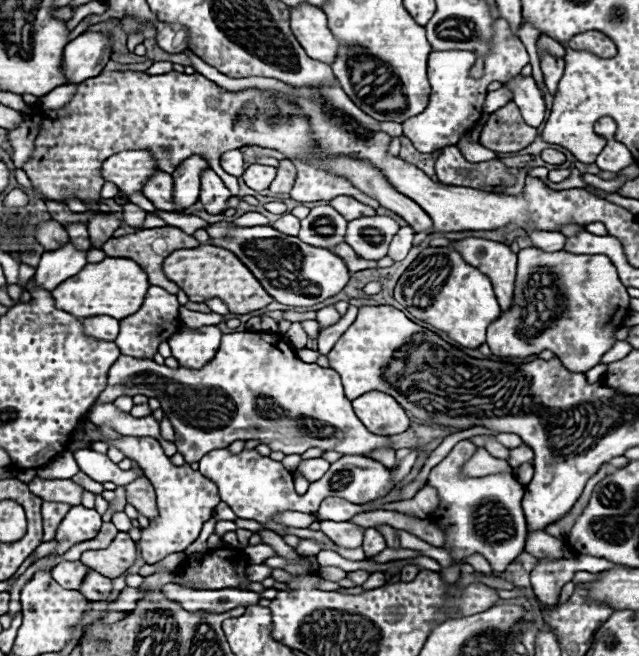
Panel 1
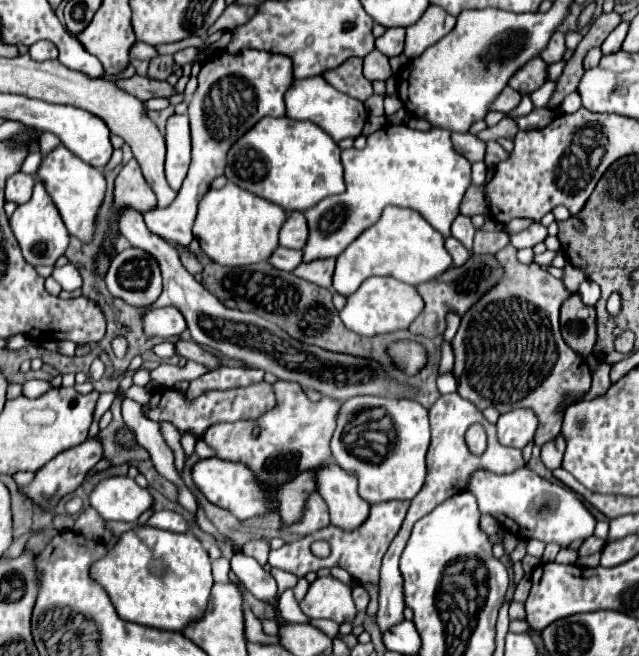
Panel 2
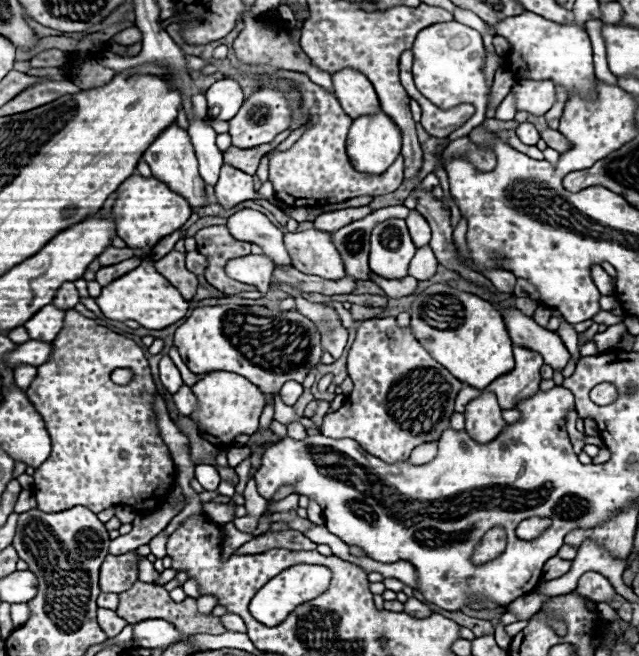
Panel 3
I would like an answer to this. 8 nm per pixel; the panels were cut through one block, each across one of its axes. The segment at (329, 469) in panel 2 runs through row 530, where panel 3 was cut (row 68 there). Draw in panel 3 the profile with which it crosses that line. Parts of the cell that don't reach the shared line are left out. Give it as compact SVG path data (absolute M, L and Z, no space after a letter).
M346 68L336 72L332 82L338 102L352 120L360 114L374 114L374 110L380 110L378 96L364 74Z

